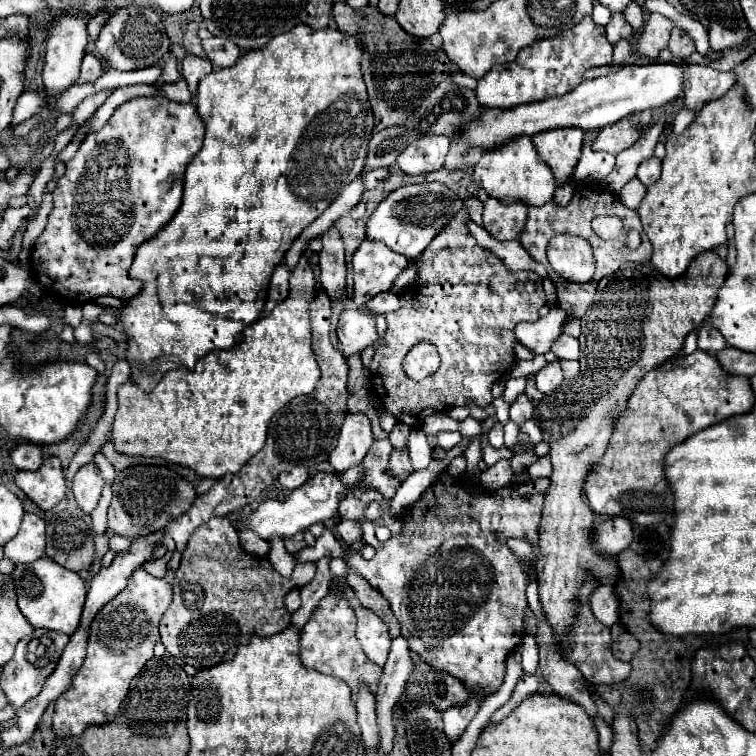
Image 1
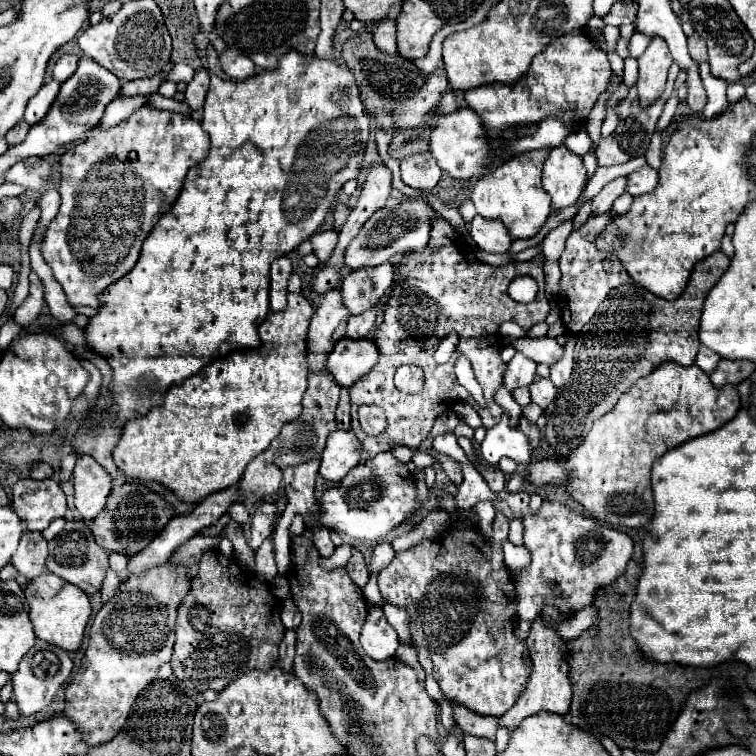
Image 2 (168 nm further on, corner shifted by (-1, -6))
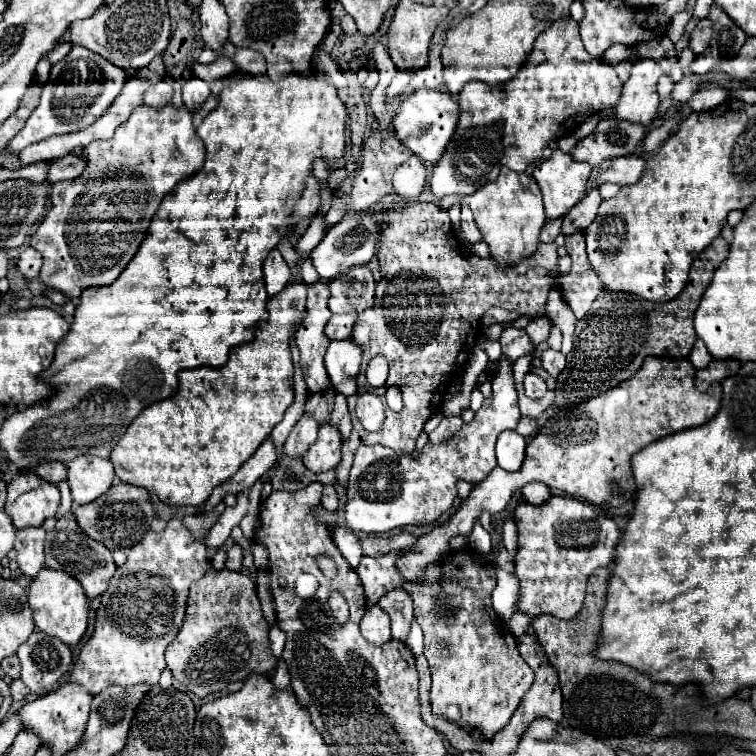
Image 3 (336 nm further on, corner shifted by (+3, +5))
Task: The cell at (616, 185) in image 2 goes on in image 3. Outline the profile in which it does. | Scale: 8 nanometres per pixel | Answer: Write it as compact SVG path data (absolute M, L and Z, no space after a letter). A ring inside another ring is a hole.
M592 188L586 198L576 206L572 208L564 222L562 222L562 234L564 236L572 236L574 232L582 232L588 228L588 224L596 218L596 212L598 212L598 206L600 206L602 198L600 198L600 192L598 188Z

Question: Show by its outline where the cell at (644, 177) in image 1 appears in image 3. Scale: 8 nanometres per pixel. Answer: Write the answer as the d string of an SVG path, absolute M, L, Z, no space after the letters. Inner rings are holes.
M640 156L614 158L610 168L606 168L604 172L600 172L596 176L592 186L598 188L604 182L612 182L612 184L620 184L620 186L634 184L634 182L638 182L638 176L642 174L642 168L644 168L644 158L640 158Z

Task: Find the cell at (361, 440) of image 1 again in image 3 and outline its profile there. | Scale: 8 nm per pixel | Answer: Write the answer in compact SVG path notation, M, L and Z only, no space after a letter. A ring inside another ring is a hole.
M322 424L318 430L316 442L306 450L306 454L302 456L302 462L308 470L316 474L326 472L338 466L340 450L342 450L340 432L330 424Z

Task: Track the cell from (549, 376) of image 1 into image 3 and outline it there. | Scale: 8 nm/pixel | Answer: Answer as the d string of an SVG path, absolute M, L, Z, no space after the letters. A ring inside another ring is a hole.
M528 372L526 378L524 378L524 390L526 390L526 396L532 398L532 400L538 400L546 394L546 382L536 374L536 372Z

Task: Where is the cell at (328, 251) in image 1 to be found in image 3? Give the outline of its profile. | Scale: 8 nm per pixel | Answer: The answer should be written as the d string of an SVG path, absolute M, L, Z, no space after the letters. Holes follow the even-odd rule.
M316 282L316 284L310 284L308 286L308 302L306 302L306 308L308 308L308 314L306 314L306 320L302 322L302 326L298 328L296 332L296 344L300 348L300 364L302 364L302 370L304 370L304 380L306 380L306 388L308 392L316 394L316 392L324 392L332 388L330 380L328 380L328 374L326 374L326 368L324 368L324 354L326 354L326 348L328 348L328 340L324 336L324 326L328 324L332 312L328 310L328 298L330 298L330 292L328 292L328 284L322 284L322 282Z

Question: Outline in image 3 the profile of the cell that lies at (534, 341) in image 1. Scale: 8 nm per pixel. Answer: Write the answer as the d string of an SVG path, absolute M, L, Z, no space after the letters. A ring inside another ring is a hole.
M502 358L498 374L492 378L492 396L484 400L474 420L470 424L462 424L462 428L446 442L442 444L428 442L418 456L398 454L386 446L360 446L356 450L354 464L350 470L350 480L348 480L348 502L344 510L348 528L352 528L354 532L364 532L364 534L384 534L402 526L436 524L440 516L452 508L458 496L458 486L456 486L458 480L480 484L496 468L496 454L494 454L496 438L504 430L514 430L518 420L520 420L520 410L518 410L518 394L516 394L514 378L512 378L512 364L506 358Z

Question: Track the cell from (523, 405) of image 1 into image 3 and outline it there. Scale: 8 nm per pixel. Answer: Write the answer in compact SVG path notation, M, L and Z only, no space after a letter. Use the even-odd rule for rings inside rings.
M522 416L520 422L518 422L518 428L516 428L518 434L522 434L526 440L530 440L534 434L536 434L536 420L530 418L530 416Z

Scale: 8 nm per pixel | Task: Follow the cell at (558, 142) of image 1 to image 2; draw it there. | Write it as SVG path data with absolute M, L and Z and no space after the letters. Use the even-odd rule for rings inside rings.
M564 145L554 147L544 161L542 185L552 197L554 207L562 209L574 205L586 185L586 169L582 157Z

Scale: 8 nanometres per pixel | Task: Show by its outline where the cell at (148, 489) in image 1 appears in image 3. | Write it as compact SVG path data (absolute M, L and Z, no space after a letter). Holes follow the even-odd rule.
M118 482L110 488L110 492L102 494L102 498L94 500L92 504L76 506L74 518L90 538L98 540L108 550L122 550L138 544L138 540L142 540L142 536L150 530L154 508L150 502L150 494L146 494L144 488L130 488L130 484Z

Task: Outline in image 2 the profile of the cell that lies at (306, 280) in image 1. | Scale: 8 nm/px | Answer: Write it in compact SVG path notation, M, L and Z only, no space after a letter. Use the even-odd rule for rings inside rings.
M288 293L288 307L282 313L270 313L260 325L262 343L252 355L249 351L238 351L212 361L200 373L186 379L184 385L172 385L160 407L150 409L144 417L126 421L122 437L112 453L118 469L128 477L158 481L184 501L202 501L204 497L238 483L246 465L268 449L282 429L282 423L288 423L302 413L302 395L308 377L306 335L310 319L310 301L302 293Z

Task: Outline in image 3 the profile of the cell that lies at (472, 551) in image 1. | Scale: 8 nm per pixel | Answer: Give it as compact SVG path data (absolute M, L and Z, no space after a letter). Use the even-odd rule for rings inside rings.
M388 552L378 558L364 556L362 562L358 564L356 574L362 580L368 604L372 604L372 598L382 598L386 592L394 588L404 588L412 596L414 614L424 632L424 656L432 670L430 698L432 698L434 716L454 722L462 730L478 732L484 742L492 740L496 732L500 732L510 722L514 710L518 708L518 704L522 702L526 690L532 686L532 680L534 680L534 672L518 652L516 638L510 634L508 626L498 618L498 614L492 608L490 594L496 586L496 570L482 566L478 554L456 552L444 564L434 562L430 570L426 570L426 580L422 584L406 584L398 576L398 570L394 568L396 558L398 558L398 552Z

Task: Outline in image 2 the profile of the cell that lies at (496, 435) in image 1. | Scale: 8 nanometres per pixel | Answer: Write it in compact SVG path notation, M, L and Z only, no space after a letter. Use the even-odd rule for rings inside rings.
M506 417L496 427L488 429L484 441L480 443L480 457L490 465L498 465L502 457L510 457L518 465L526 465L532 463L532 455L534 449L530 439L520 429L508 427Z

